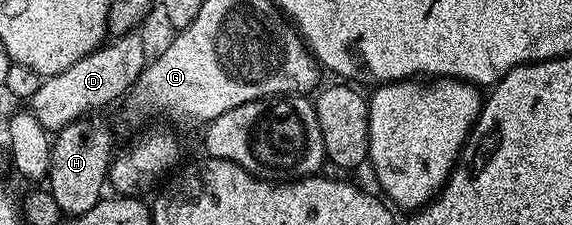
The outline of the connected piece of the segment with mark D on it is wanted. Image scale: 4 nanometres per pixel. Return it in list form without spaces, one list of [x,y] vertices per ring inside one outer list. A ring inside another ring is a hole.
[[[133,31],[121,37],[112,37],[90,55],[78,59],[78,63],[66,67],[66,71],[43,78],[30,102],[30,112],[38,123],[47,131],[59,131],[81,117],[104,111],[100,109],[118,100],[123,93],[125,96],[142,75],[146,64],[144,41],[140,35]]]

